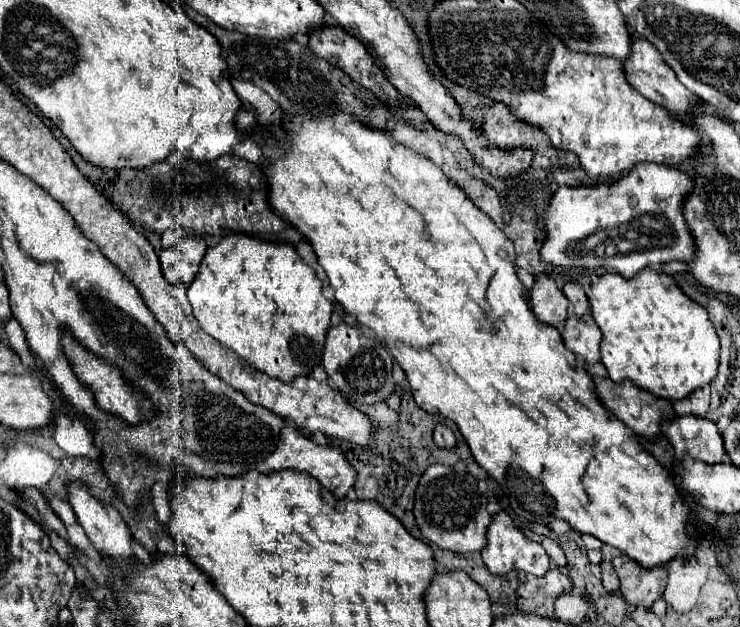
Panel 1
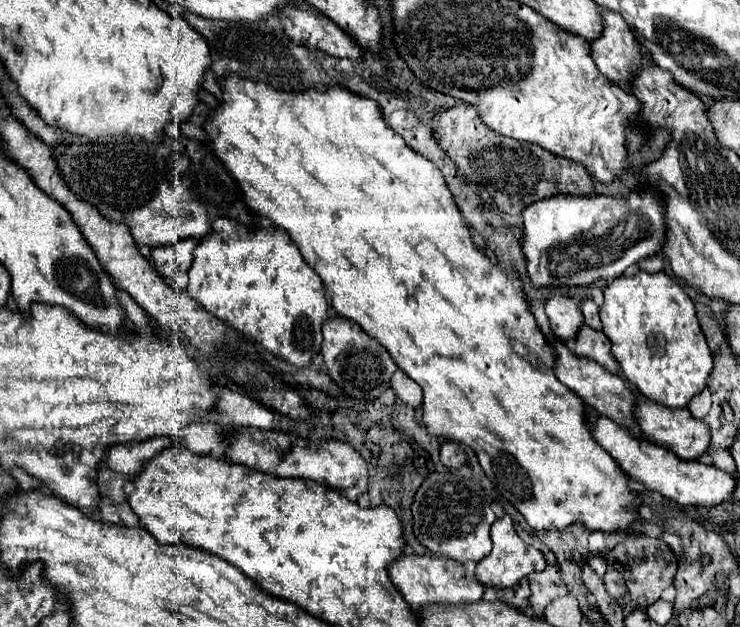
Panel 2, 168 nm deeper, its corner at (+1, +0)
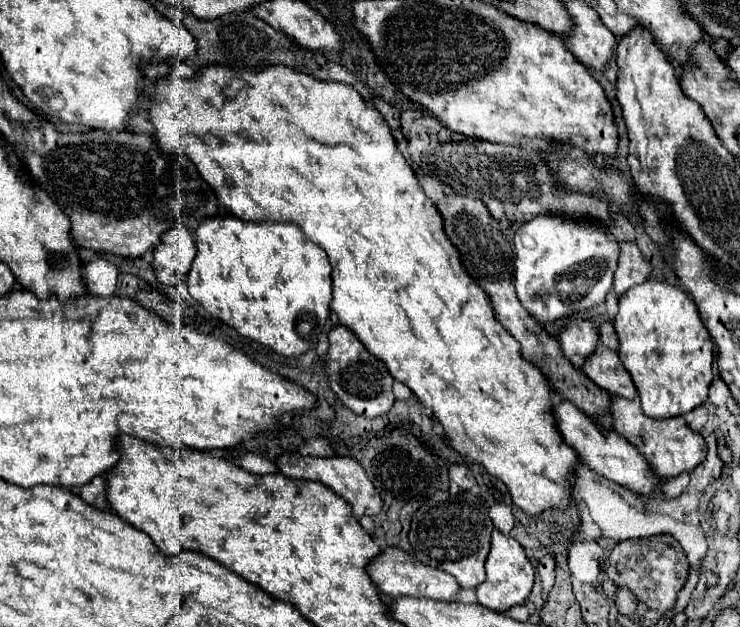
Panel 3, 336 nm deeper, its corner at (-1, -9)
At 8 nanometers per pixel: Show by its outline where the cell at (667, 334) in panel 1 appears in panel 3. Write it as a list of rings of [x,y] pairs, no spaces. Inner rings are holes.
[[[646,280],[624,292],[618,306],[620,310],[614,320],[620,338],[618,354],[636,384],[644,414],[664,420],[684,416],[704,404],[714,378],[714,340],[694,300],[682,288]]]

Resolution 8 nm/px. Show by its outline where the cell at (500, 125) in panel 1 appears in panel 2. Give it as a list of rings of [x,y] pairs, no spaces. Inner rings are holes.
[[[460,103],[432,119],[434,137],[440,147],[454,159],[460,175],[480,175],[476,179],[484,181],[486,191],[492,195],[496,205],[506,213],[520,213],[530,203],[556,193],[584,195],[592,189],[592,179],[588,171],[566,157],[548,153],[546,149],[504,137],[490,127],[486,127],[476,111],[476,107]]]

